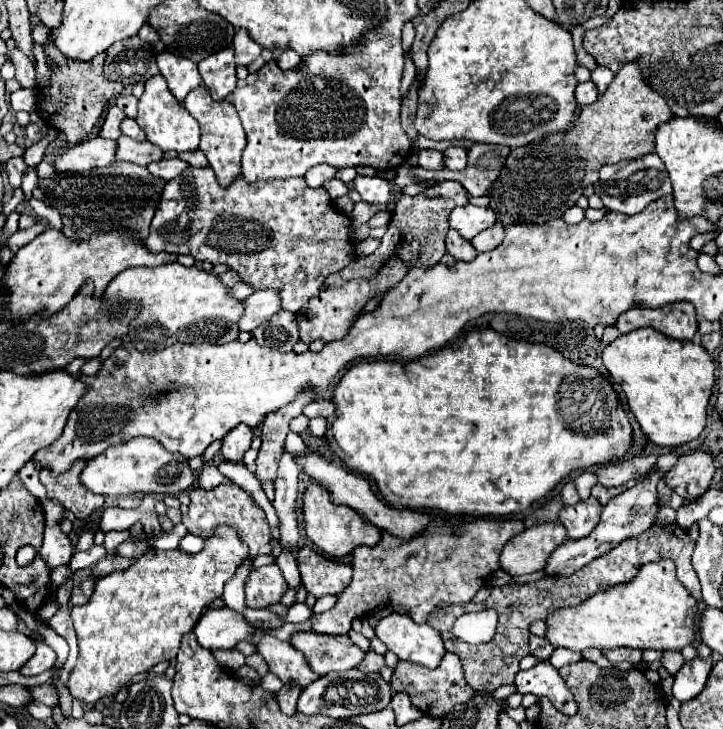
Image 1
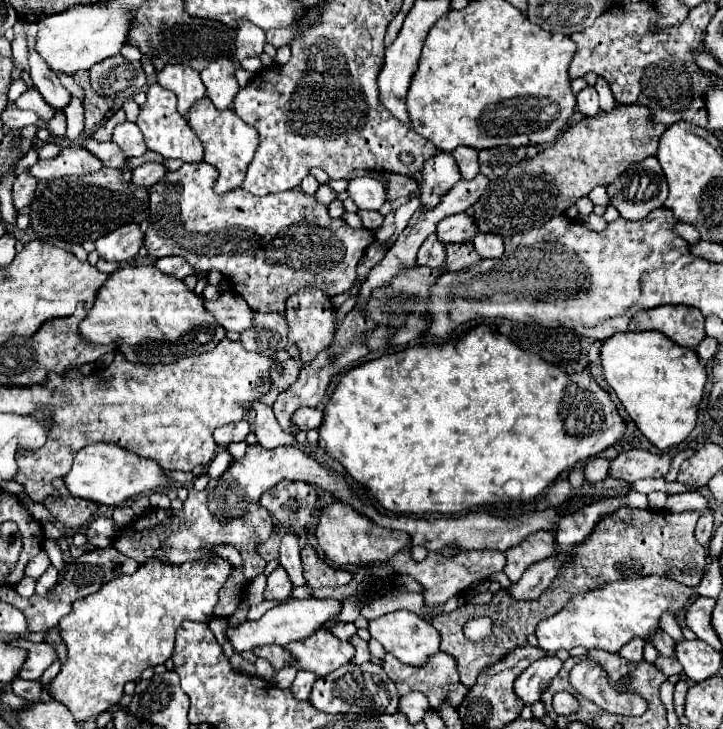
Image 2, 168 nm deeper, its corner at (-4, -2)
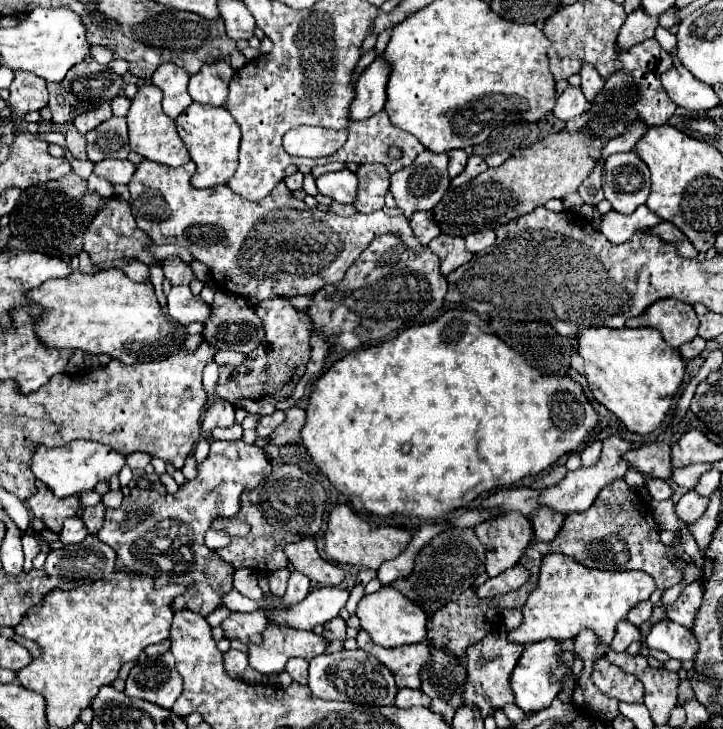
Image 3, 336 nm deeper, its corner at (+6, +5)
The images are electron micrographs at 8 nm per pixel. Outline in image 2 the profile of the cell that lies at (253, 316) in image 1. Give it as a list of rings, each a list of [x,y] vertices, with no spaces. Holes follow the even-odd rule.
[[[222,293],[218,299],[204,299],[204,307],[214,315],[216,323],[222,325],[226,331],[240,333],[252,323],[254,311],[246,307],[246,301],[234,293]]]

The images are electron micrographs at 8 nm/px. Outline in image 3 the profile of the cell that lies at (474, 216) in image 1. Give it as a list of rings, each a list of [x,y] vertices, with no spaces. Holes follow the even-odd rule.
[[[416,212],[410,220],[410,226],[414,228],[414,236],[426,246],[430,240],[434,240],[442,230],[438,220],[432,212]]]

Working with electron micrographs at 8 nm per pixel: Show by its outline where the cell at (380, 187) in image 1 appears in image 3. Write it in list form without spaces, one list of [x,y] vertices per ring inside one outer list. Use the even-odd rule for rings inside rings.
[[[348,168],[316,178],[316,186],[320,194],[326,194],[340,204],[350,204],[356,200],[358,182],[356,182],[356,174],[350,172]]]

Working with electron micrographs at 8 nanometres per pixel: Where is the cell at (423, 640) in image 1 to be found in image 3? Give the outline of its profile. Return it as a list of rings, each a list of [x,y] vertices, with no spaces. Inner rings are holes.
[[[380,588],[374,594],[366,594],[356,610],[360,618],[360,628],[366,630],[374,644],[384,648],[398,648],[404,644],[424,642],[426,638],[426,614],[424,610],[416,608],[406,596],[396,592],[394,588]]]

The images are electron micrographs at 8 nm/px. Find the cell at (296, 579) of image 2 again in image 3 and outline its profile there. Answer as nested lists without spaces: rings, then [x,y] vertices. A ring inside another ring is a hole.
[[[290,568],[290,580],[288,580],[288,590],[284,594],[284,600],[282,600],[282,606],[288,608],[290,604],[296,604],[300,602],[306,594],[310,592],[310,580],[308,576],[296,572],[294,568]]]

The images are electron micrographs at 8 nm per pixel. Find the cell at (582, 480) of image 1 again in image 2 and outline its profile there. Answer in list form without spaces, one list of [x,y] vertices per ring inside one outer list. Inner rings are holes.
[[[596,457],[596,459],[590,459],[586,463],[586,481],[590,483],[598,483],[602,479],[606,479],[608,475],[608,467],[610,467],[610,461],[604,459],[604,457]]]

